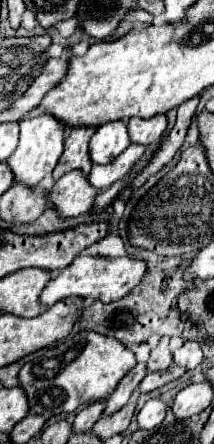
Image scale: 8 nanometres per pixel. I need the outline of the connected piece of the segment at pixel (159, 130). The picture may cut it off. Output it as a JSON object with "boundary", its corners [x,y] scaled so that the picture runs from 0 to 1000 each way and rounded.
{"boundary":[[[724,259],[724,268],[603,268],[593,291],[612,322],[706,327],[780,291],[780,259]]]}

